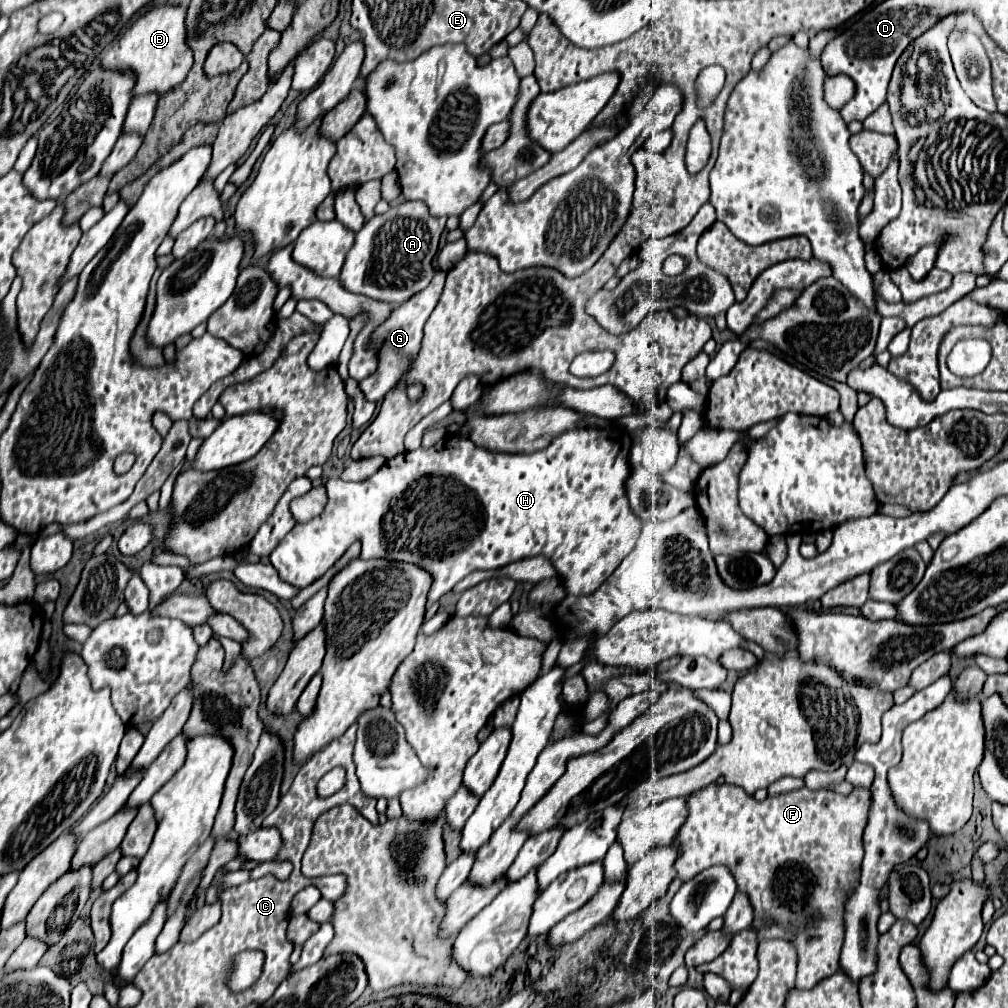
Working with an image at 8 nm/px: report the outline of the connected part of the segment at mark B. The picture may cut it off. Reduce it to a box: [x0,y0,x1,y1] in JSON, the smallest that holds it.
[100,6,192,96]

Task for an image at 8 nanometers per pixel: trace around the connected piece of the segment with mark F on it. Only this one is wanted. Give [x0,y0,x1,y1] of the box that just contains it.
[674,784,870,990]

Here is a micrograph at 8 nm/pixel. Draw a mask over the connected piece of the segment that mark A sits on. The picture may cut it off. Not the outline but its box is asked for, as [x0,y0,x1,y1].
[340,202,446,304]

